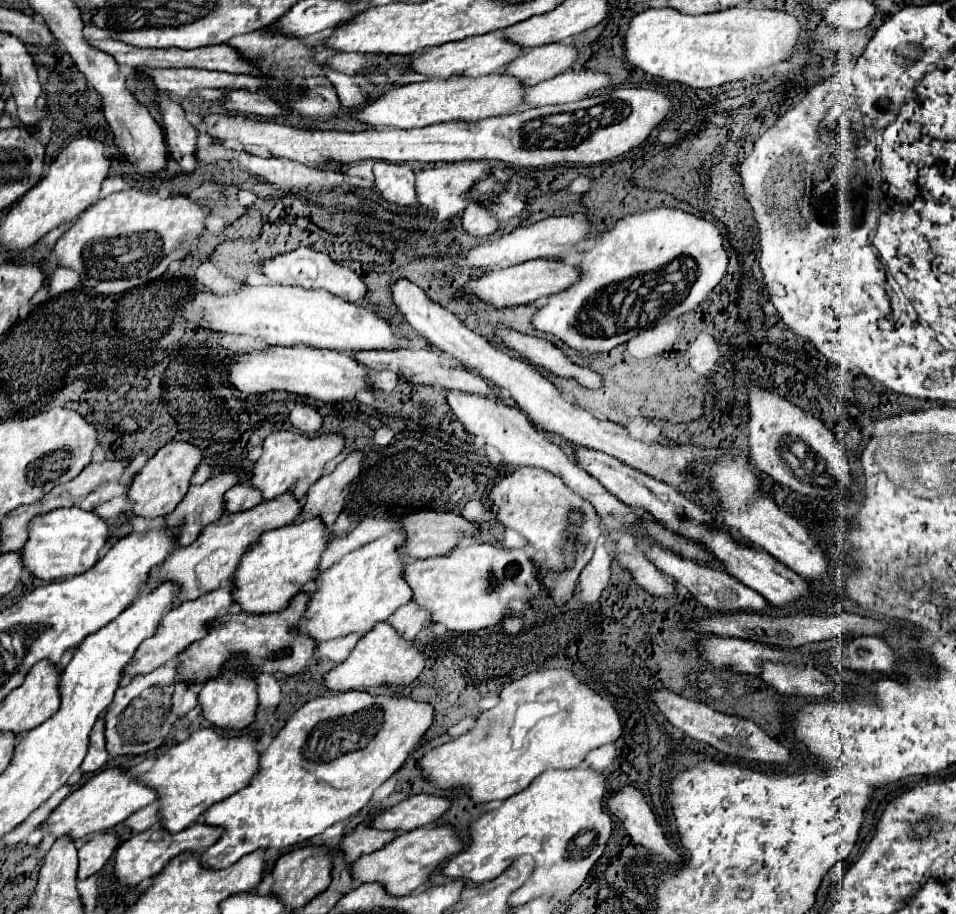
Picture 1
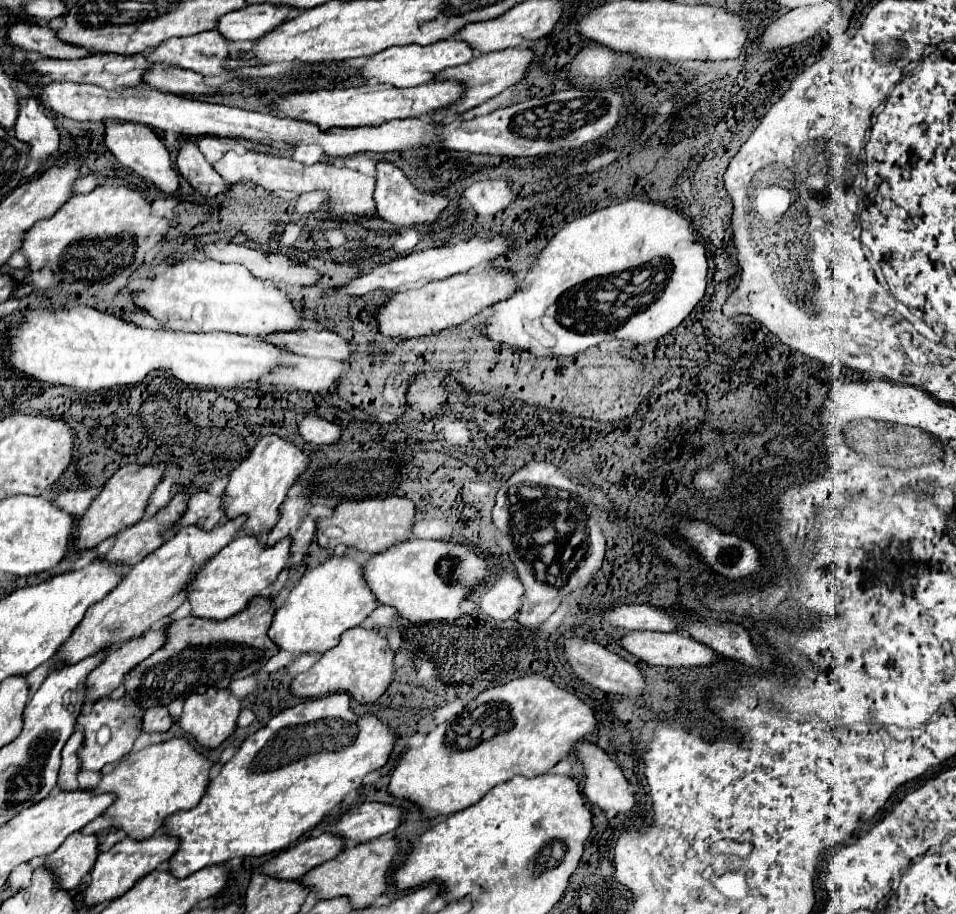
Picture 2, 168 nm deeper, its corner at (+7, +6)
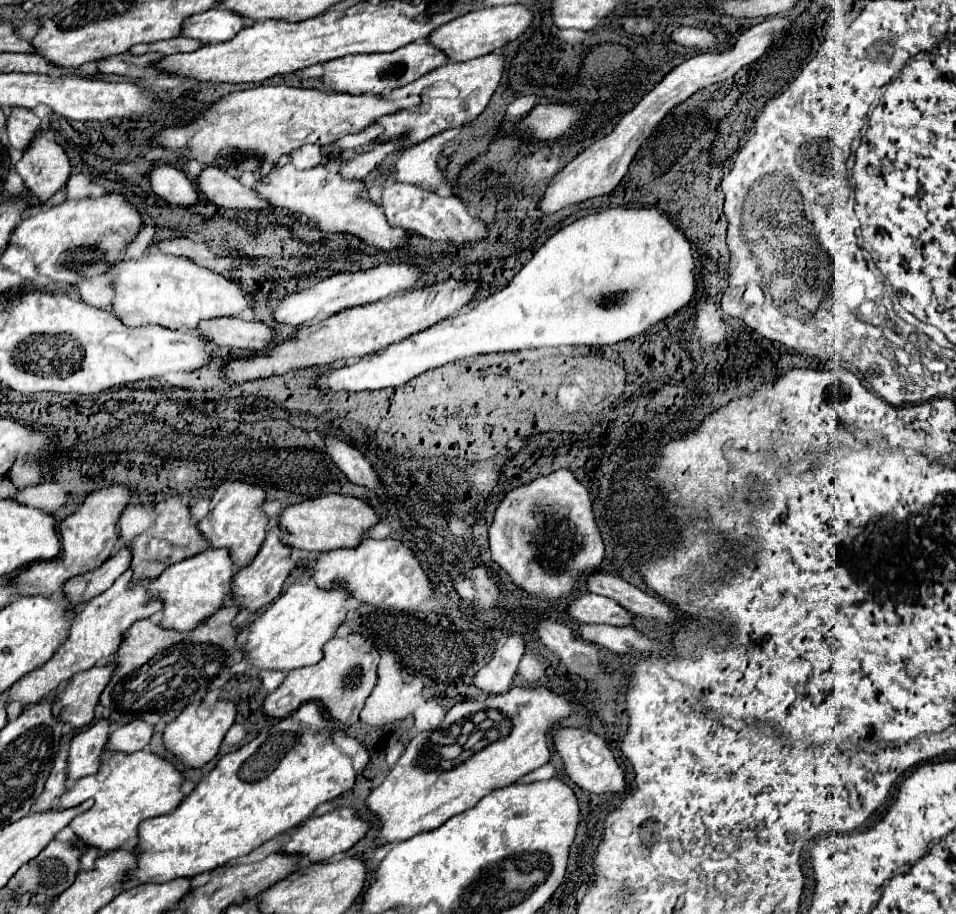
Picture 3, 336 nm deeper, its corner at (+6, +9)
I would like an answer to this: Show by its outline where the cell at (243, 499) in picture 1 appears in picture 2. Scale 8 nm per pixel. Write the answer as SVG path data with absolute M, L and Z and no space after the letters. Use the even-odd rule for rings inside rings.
M197 491L189 497L189 507L181 517L179 525L199 525L201 529L211 529L225 519L223 495L211 495L207 491Z

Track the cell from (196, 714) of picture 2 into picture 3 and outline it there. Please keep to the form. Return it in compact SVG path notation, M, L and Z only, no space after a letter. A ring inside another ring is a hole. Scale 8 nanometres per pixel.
M226 700L214 702L212 706L190 704L182 710L182 714L174 722L170 722L166 726L166 730L162 734L164 748L170 750L176 756L176 760L182 762L184 766L202 768L206 762L210 762L218 754L218 748L224 740L224 734L234 724L234 716L236 716L236 706Z

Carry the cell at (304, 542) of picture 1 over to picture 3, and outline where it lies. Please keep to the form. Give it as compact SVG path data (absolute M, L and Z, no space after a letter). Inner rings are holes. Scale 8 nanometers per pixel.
M224 548L204 550L198 556L186 558L166 568L158 578L154 578L148 584L150 598L156 598L164 604L160 626L174 630L196 628L206 616L214 614L218 608L226 604L232 576L234 576L234 564L230 564L230 556L226 556Z

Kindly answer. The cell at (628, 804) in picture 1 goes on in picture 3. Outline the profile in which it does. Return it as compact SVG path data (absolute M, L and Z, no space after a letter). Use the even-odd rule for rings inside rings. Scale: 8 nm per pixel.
M558 728L552 736L554 748L562 758L562 764L566 768L566 774L574 784L580 788L594 792L594 794L606 794L606 792L622 792L624 790L624 774L620 766L616 764L613 753L607 742L601 736L580 730L580 728Z

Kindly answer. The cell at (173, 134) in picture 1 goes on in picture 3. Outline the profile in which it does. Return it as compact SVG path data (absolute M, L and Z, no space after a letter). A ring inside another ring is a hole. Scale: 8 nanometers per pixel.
M206 166L198 178L198 190L216 206L238 212L272 212L274 206L264 200L256 190L242 186L236 178L228 176L220 168Z

